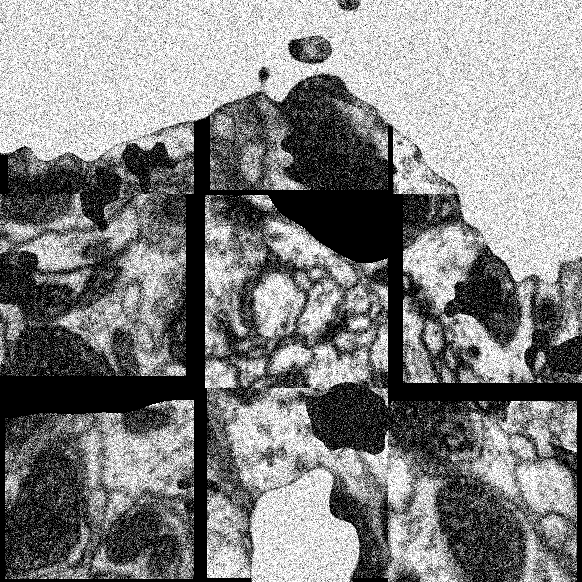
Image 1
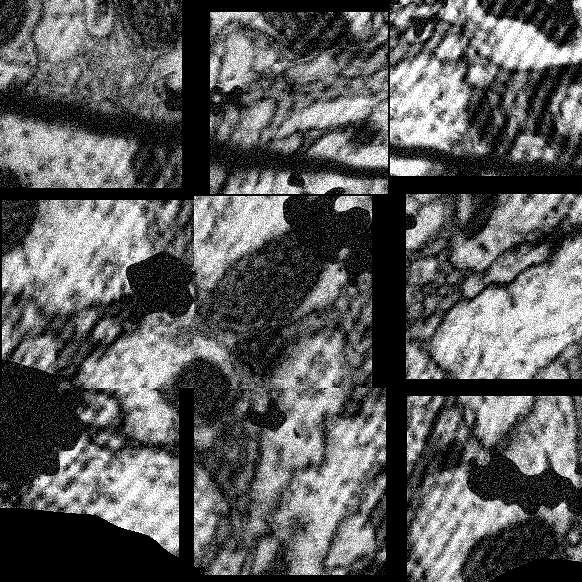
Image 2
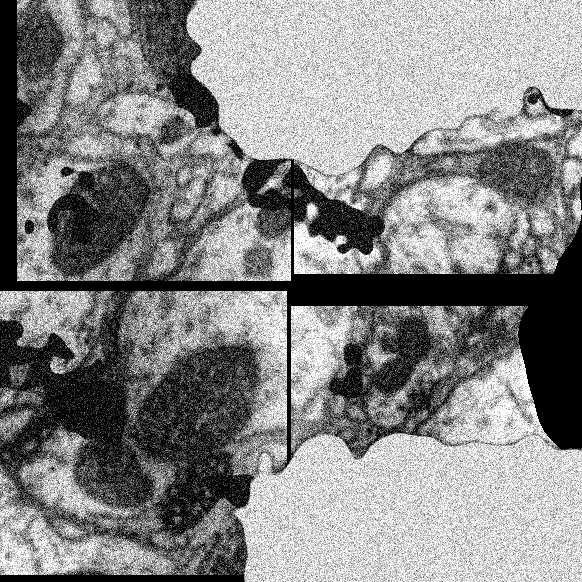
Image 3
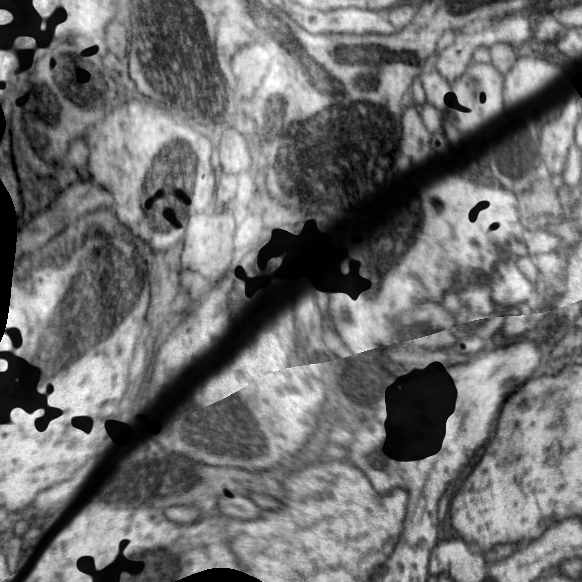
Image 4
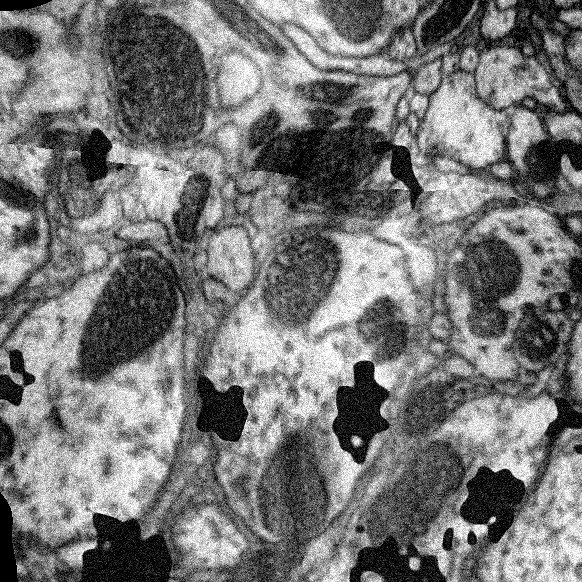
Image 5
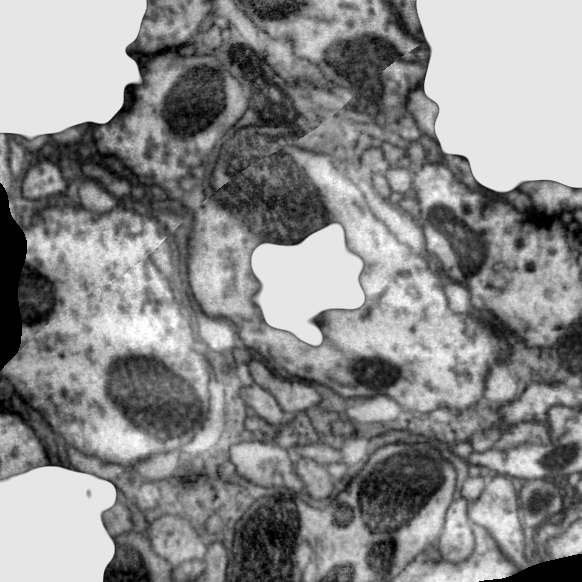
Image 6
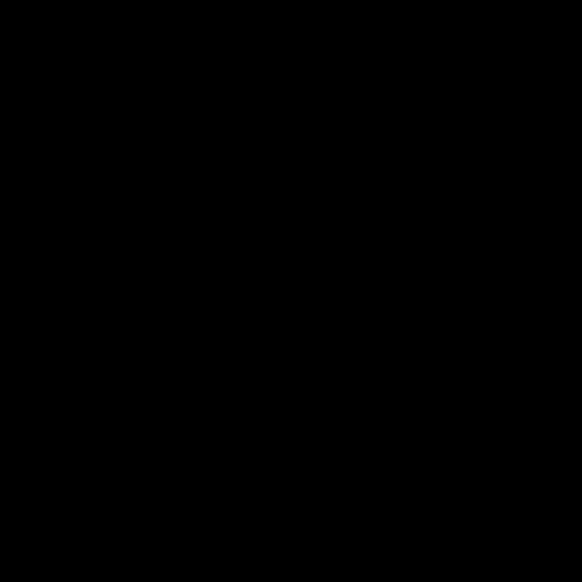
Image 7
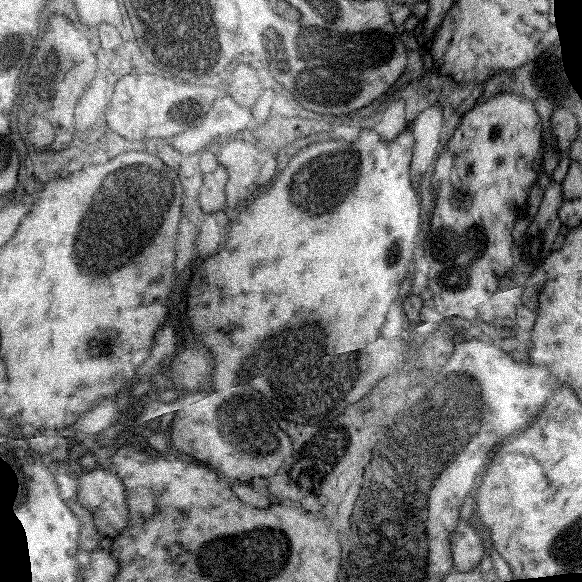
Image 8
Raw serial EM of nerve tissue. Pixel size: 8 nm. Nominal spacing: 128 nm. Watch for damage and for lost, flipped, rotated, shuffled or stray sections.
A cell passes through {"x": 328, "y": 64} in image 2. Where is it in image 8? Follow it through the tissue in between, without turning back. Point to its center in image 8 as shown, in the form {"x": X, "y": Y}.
{"x": 226, "y": 117}

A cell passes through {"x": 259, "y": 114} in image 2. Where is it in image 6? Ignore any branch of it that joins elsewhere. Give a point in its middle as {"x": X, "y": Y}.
{"x": 264, "y": 404}

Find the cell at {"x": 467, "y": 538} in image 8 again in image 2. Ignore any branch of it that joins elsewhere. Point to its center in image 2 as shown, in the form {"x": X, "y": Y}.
{"x": 355, "y": 538}

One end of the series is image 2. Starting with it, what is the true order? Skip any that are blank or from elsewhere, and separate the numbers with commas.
2, 6, 3, 8, 5, 4, 1

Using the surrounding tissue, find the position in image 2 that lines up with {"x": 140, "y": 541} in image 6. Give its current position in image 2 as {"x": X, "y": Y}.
{"x": 25, "y": 52}

